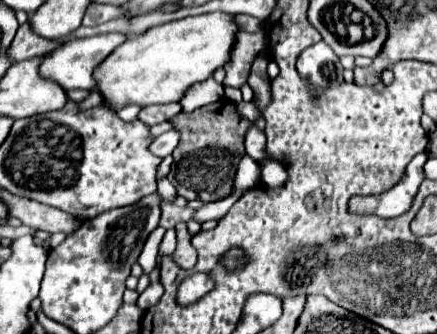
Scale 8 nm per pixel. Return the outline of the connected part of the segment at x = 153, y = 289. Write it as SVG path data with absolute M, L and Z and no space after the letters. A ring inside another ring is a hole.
M157 267L150 273L151 283L138 297L137 306L146 311L150 307L156 305L160 300L164 289L159 281L159 269Z

